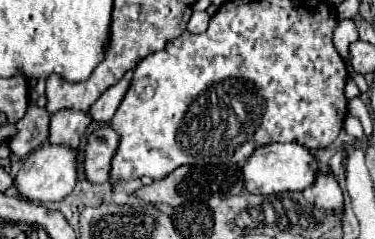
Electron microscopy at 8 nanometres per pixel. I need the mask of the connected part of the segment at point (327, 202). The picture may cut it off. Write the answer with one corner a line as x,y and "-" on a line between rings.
316,174
312,186
304,190
304,198
326,210
340,210
344,206
344,192
340,188
338,176
334,174

